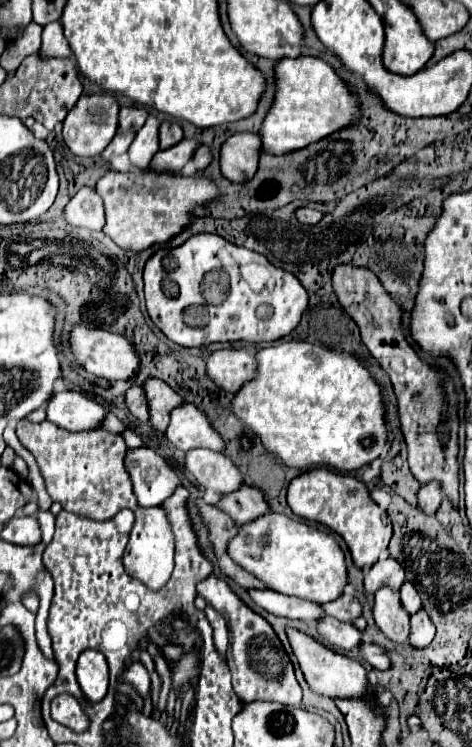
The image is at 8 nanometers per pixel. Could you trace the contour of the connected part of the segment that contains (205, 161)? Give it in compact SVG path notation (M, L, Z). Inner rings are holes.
M199 146L199 148L193 152L191 162L195 164L197 170L205 170L205 168L209 166L209 162L211 162L211 152L209 152L209 148L207 148L207 146Z

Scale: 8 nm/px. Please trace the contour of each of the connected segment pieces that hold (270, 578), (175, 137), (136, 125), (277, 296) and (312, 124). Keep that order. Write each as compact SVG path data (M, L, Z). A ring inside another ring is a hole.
M275 512L239 526L239 532L227 544L227 554L271 590L315 604L335 600L347 582L343 550L329 532Z
M163 122L161 124L161 128L159 128L159 148L161 150L175 146L181 138L183 138L183 130L181 130L179 122Z
M123 106L119 112L119 128L117 132L137 132L147 120L147 110L145 108L135 108L135 106Z
M201 232L177 248L159 248L145 264L145 302L153 324L175 344L203 346L211 342L273 342L291 334L309 306L309 294L299 278L273 266L263 254L235 246L219 234ZM217 248L225 248L233 262L225 266L231 276L231 292L223 304L207 304L201 296L201 280L209 270L219 268Z
M299 56L275 62L275 100L261 124L261 150L269 154L287 154L317 142L319 138L355 122L359 116L357 98L349 94L345 82L321 58Z

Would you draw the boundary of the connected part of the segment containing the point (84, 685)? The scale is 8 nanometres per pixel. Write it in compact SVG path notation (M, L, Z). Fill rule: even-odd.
M85 650L79 656L77 680L87 700L101 702L109 686L109 668L107 660L99 650Z

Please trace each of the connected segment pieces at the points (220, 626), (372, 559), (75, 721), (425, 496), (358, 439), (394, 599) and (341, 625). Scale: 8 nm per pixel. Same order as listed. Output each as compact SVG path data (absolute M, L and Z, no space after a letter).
M211 606L205 608L205 616L213 628L213 640L215 640L215 648L221 656L225 656L227 652L227 626L225 626L225 620L219 612L215 612Z
M313 468L297 476L289 484L287 502L295 516L325 524L333 532L337 532L353 558L353 564L359 570L369 570L381 556L383 550L387 550L391 540L391 520L383 508L379 508L363 482L359 482L353 476L335 474L327 468Z
M61 694L61 696L53 699L51 716L55 721L69 726L71 730L85 730L89 726L89 720L83 714L79 702L69 694Z
M429 482L427 486L421 486L419 490L419 508L433 516L437 512L437 508L441 506L443 500L443 492L439 490L439 482Z
M307 342L269 346L257 350L255 358L255 378L233 394L231 410L285 466L299 470L329 466L351 472L383 454L385 422L379 386L355 358Z
M381 588L375 592L373 618L377 628L393 642L405 642L409 636L409 614L399 602L399 592Z
M321 616L315 622L315 628L317 628L319 636L335 648L355 650L355 646L359 646L359 642L361 642L361 632L357 628L353 628L353 624L341 622L331 616Z

